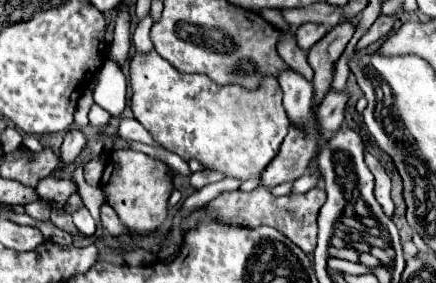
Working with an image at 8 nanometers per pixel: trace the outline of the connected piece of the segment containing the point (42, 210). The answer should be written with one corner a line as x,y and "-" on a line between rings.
35,200
33,204
27,204
25,210
27,210
27,214
29,214
31,218
37,218
37,220
49,220
51,204
47,204
45,200

